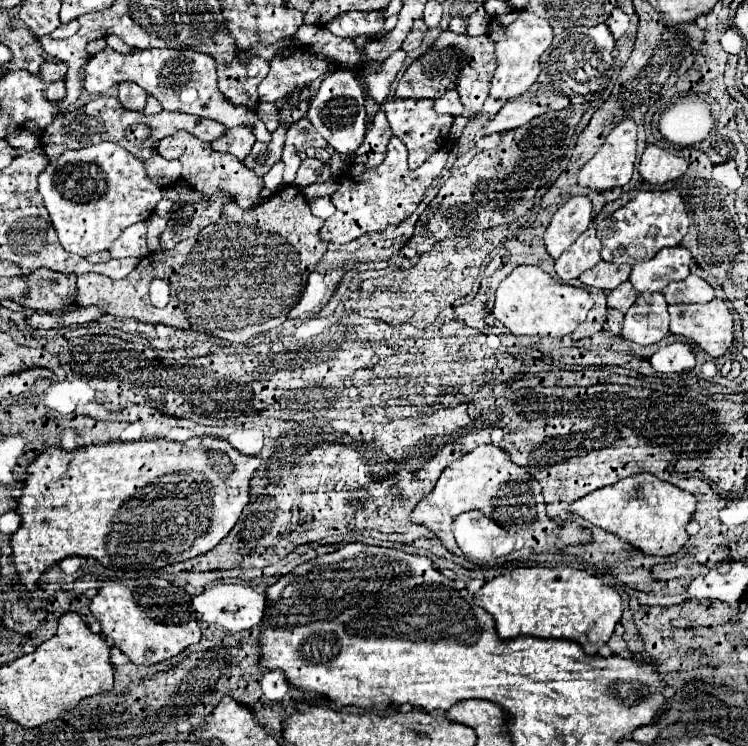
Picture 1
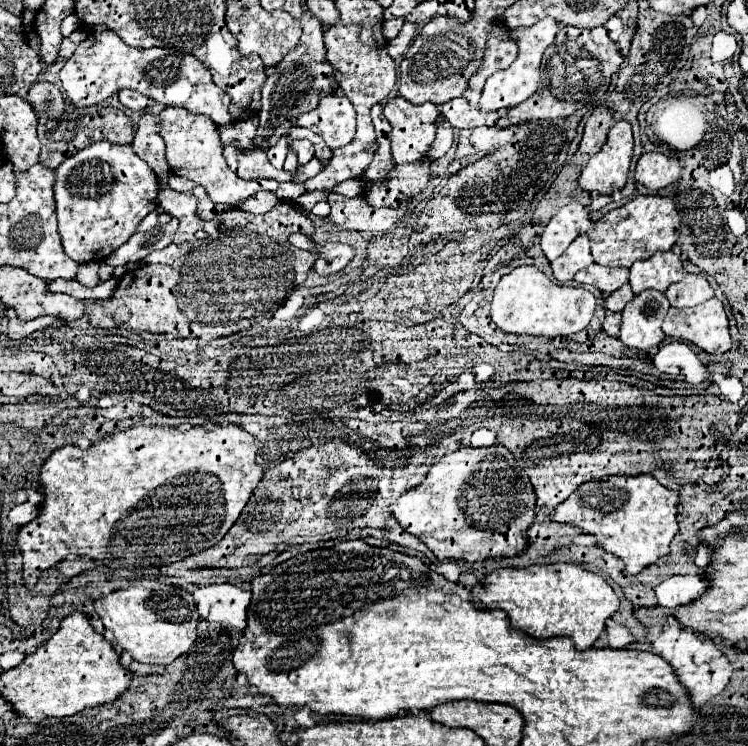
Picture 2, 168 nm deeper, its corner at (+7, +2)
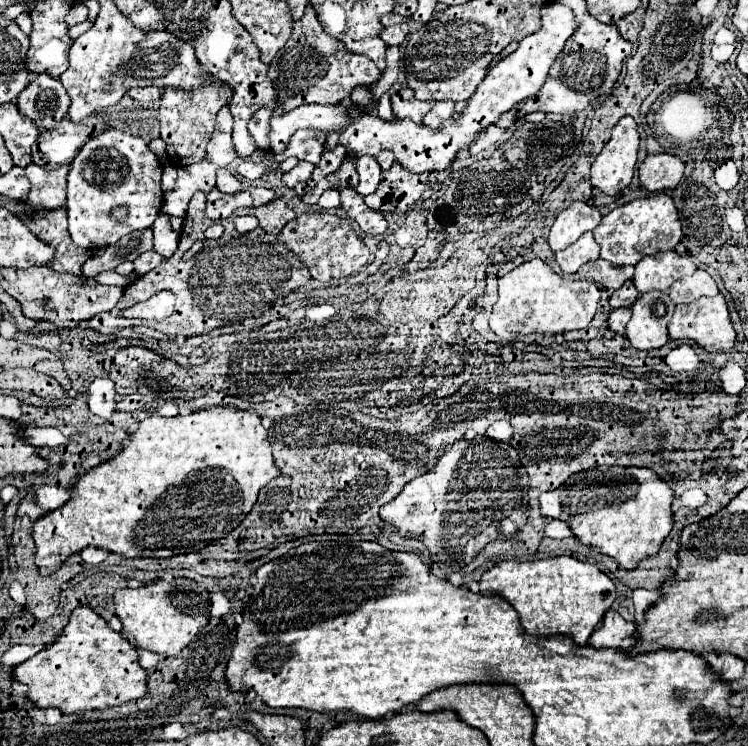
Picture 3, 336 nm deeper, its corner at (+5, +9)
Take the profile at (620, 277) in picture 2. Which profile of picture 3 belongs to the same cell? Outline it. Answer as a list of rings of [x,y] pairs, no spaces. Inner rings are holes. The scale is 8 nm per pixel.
[[[597,259],[597,261],[585,263],[579,269],[579,277],[593,283],[601,283],[605,289],[619,289],[627,279],[633,277],[633,267],[631,265],[615,267],[605,259]]]

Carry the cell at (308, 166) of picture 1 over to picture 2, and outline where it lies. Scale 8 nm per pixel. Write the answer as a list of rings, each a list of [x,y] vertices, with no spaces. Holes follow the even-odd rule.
[[[225,146],[223,150],[225,160],[229,164],[229,168],[245,180],[255,180],[255,178],[275,178],[279,182],[289,182],[293,180],[295,172],[285,172],[285,170],[277,170],[269,164],[265,152],[255,150],[253,154],[241,154],[239,150],[233,150],[233,146]]]

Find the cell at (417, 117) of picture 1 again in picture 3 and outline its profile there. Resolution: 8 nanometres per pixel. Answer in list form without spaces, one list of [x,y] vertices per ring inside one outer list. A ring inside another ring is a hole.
[[[409,87],[397,91],[391,95],[391,105],[393,105],[393,113],[397,119],[413,119],[415,123],[423,123],[425,113],[433,107],[431,101],[417,101],[413,91]]]

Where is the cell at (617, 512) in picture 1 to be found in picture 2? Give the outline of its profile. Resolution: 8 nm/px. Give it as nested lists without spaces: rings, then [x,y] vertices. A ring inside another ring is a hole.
[[[651,474],[607,476],[581,484],[565,502],[555,506],[551,520],[577,526],[595,536],[599,548],[621,558],[629,574],[637,574],[669,554],[669,544],[679,532],[677,504],[679,494],[661,486]]]

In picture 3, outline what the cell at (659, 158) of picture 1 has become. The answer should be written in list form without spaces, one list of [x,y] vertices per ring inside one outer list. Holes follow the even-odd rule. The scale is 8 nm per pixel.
[[[669,153],[647,155],[639,165],[641,185],[649,191],[673,189],[683,177],[683,161]]]

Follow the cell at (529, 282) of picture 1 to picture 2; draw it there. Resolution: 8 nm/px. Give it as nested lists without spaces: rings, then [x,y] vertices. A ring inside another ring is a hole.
[[[517,266],[511,274],[503,276],[495,288],[495,298],[491,302],[493,322],[509,334],[531,334],[545,338],[569,336],[587,328],[593,314],[595,296],[587,288],[559,286],[535,266]]]

